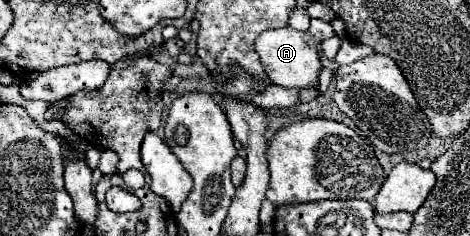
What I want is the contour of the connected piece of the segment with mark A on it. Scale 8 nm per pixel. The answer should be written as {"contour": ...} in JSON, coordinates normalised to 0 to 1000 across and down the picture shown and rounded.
{"contour":[[[619,114],[560,131],[547,157],[543,216],[551,225],[555,275],[581,352],[598,369],[628,369],[628,377],[674,360],[679,301],[683,301],[683,233],[679,233],[679,191],[666,174],[657,140],[628,131]]]}

